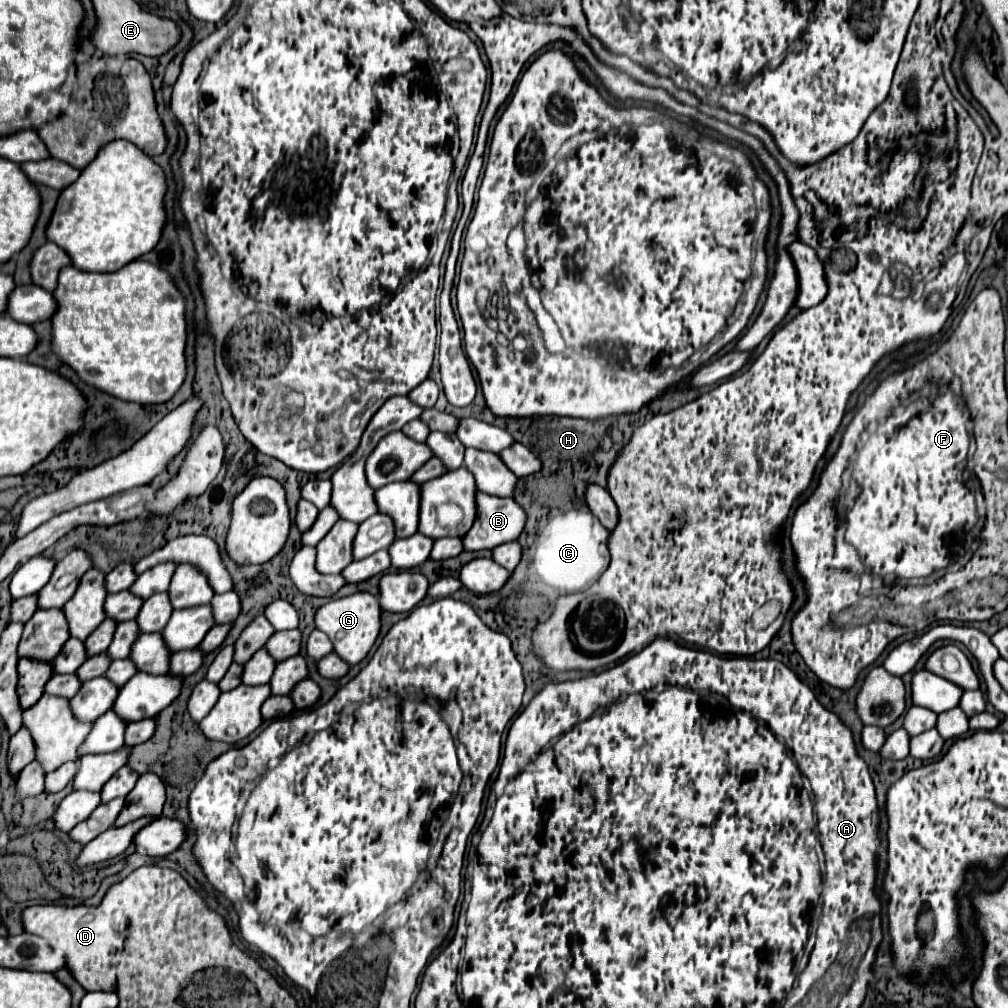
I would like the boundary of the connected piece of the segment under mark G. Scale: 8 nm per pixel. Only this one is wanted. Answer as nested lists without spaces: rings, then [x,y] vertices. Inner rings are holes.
[[[355,592],[351,596],[345,598],[337,598],[331,600],[327,604],[323,604],[317,612],[315,612],[315,628],[325,632],[331,642],[333,642],[333,652],[345,660],[347,664],[359,664],[371,650],[371,646],[377,640],[381,622],[379,622],[379,604],[377,598],[373,594],[367,592]]]

